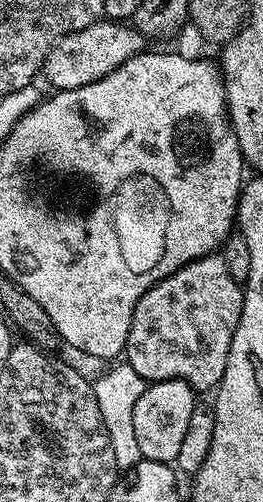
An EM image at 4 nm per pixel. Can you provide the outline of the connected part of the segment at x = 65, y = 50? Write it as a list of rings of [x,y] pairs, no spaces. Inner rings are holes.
[[[103,18],[92,26],[86,26],[84,30],[69,32],[63,39],[58,40],[46,56],[41,73],[57,91],[78,89],[107,76],[125,60],[138,55],[147,44],[147,37],[129,23]]]

